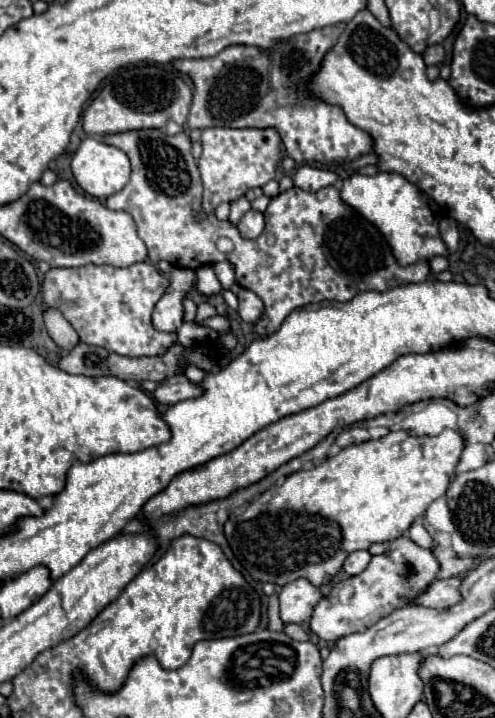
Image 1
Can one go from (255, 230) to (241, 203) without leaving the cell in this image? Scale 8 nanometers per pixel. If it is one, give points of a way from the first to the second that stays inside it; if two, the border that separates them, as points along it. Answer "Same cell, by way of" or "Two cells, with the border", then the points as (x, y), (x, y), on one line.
Two cells, with the border (237, 226), (238, 222), (240, 222), (240, 220), (242, 219), (242, 216), (244, 216), (244, 214), (246, 214), (246, 212), (249, 212), (251, 209)

